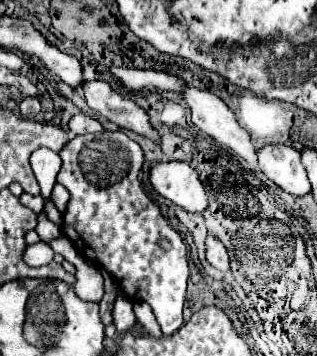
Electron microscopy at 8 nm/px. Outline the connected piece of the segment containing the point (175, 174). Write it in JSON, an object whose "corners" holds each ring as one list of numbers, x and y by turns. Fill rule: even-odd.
{"corners":[[159,161,151,167,153,189,185,211,201,213,207,207,205,189,197,171,185,161]]}

